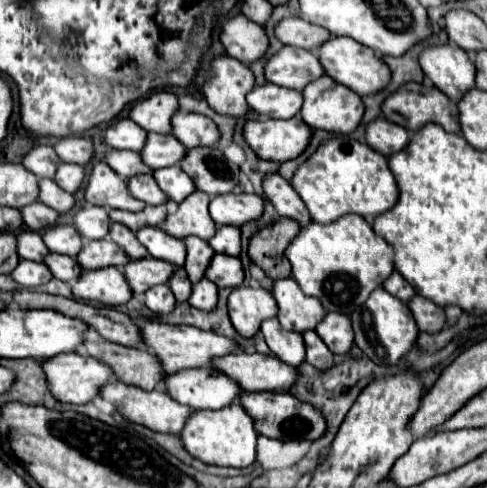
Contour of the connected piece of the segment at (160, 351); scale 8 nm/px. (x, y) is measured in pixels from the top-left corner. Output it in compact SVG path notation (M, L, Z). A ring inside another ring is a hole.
M146 320L140 324L140 340L146 346L148 352L154 352L158 362L162 362L162 370L166 374L174 374L184 368L202 368L210 366L212 358L230 354L232 348L236 346L234 340L228 340L216 332L206 332L194 326L172 326L172 324L162 324L156 320Z

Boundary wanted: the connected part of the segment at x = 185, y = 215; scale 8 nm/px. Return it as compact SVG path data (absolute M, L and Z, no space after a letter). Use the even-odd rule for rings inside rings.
M196 190L190 194L182 204L178 204L174 214L168 214L168 218L160 224L160 228L174 236L174 238L188 238L188 236L200 236L202 240L212 238L212 234L218 230L218 226L212 222L208 214L208 202L210 196Z

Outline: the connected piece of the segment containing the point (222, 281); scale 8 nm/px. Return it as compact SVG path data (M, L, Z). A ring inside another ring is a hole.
M216 254L206 270L206 278L218 288L236 288L244 282L244 268L240 258L228 254Z

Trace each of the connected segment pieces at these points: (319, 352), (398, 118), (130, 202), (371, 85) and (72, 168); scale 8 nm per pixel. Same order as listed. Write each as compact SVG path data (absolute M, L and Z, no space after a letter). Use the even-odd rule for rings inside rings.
M308 330L304 332L304 342L306 342L306 360L318 370L328 370L334 366L334 354L328 350L328 346L322 342L322 338Z
M416 82L406 84L404 88L400 88L398 92L386 98L386 102L382 104L382 112L386 120L396 122L398 126L404 126L408 132L416 132L424 128L424 124L440 124L446 132L454 132L454 134L460 132L460 122L456 118L456 102L452 102L446 94L430 86L428 82L426 84L416 84Z
M106 162L94 164L86 188L86 202L102 208L118 208L128 212L140 212L146 208L144 202L128 194L128 186L124 186L124 178L120 178Z
M336 36L336 38L330 38L328 42L324 42L318 48L318 56L320 56L320 62L322 62L326 74L332 80L348 86L350 90L354 90L360 96L368 96L368 94L376 94L376 92L384 90L392 76L390 68L382 62L382 58L378 58L368 46L358 44L356 40L346 38L346 36Z
M60 162L58 166L58 172L54 176L54 182L66 190L66 192L78 192L78 188L82 186L84 182L84 168L78 166L78 164L66 164L66 162Z

